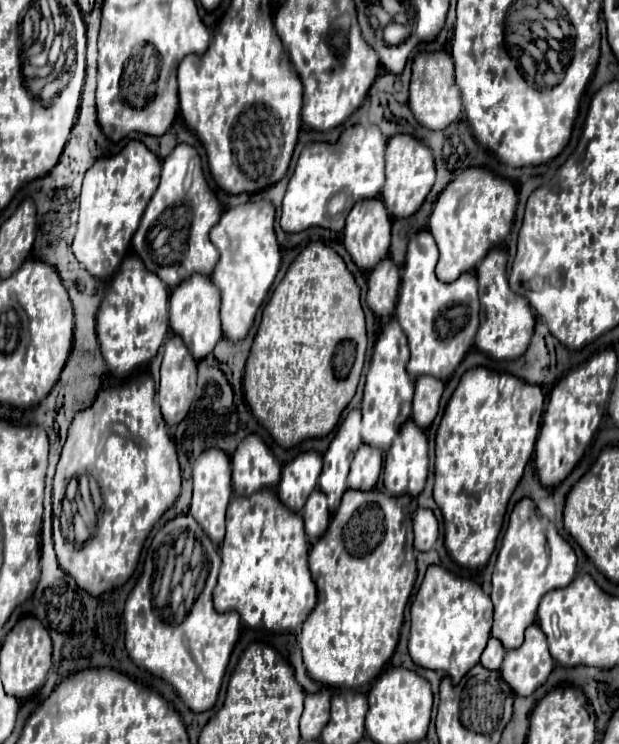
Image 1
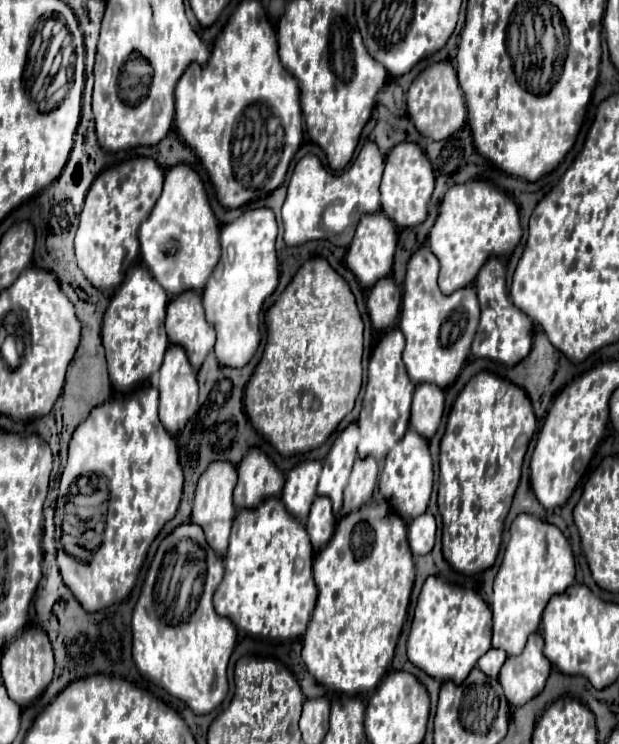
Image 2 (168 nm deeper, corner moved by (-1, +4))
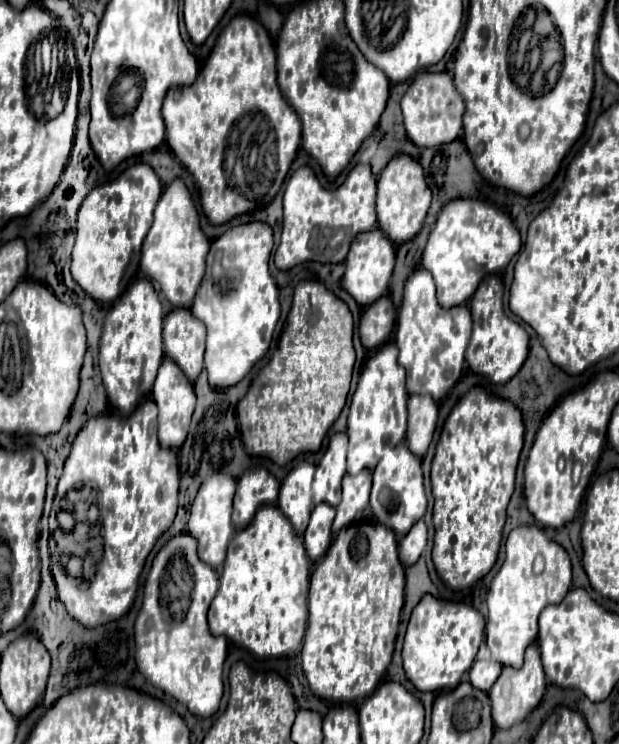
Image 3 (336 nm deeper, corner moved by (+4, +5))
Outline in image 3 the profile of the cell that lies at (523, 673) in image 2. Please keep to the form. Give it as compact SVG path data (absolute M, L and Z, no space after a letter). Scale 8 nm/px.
M530 644L526 648L524 654L524 664L522 668L510 668L504 666L502 674L498 676L498 680L494 682L494 686L490 688L490 700L492 700L492 718L494 724L498 728L510 728L516 722L524 720L542 700L546 688L546 674L542 670L542 662L540 662L540 648L538 644Z

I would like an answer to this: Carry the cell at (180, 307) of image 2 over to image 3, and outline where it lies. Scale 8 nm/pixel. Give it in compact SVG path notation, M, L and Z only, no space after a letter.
M174 308L164 318L164 352L194 382L204 366L206 326L188 310Z

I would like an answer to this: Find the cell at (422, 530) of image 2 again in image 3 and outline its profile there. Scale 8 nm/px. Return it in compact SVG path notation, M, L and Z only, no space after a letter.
M418 520L410 528L410 532L400 538L398 550L400 550L400 560L404 564L414 564L420 558L420 554L426 548L426 536L428 536L428 528L426 528L424 520Z

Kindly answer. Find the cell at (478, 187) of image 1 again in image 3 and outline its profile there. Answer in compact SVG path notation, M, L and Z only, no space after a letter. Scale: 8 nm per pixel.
M450 200L438 214L428 236L422 266L430 270L436 282L436 296L444 308L466 304L478 288L484 274L500 274L514 254L522 248L520 232L514 220L498 206L484 200Z

